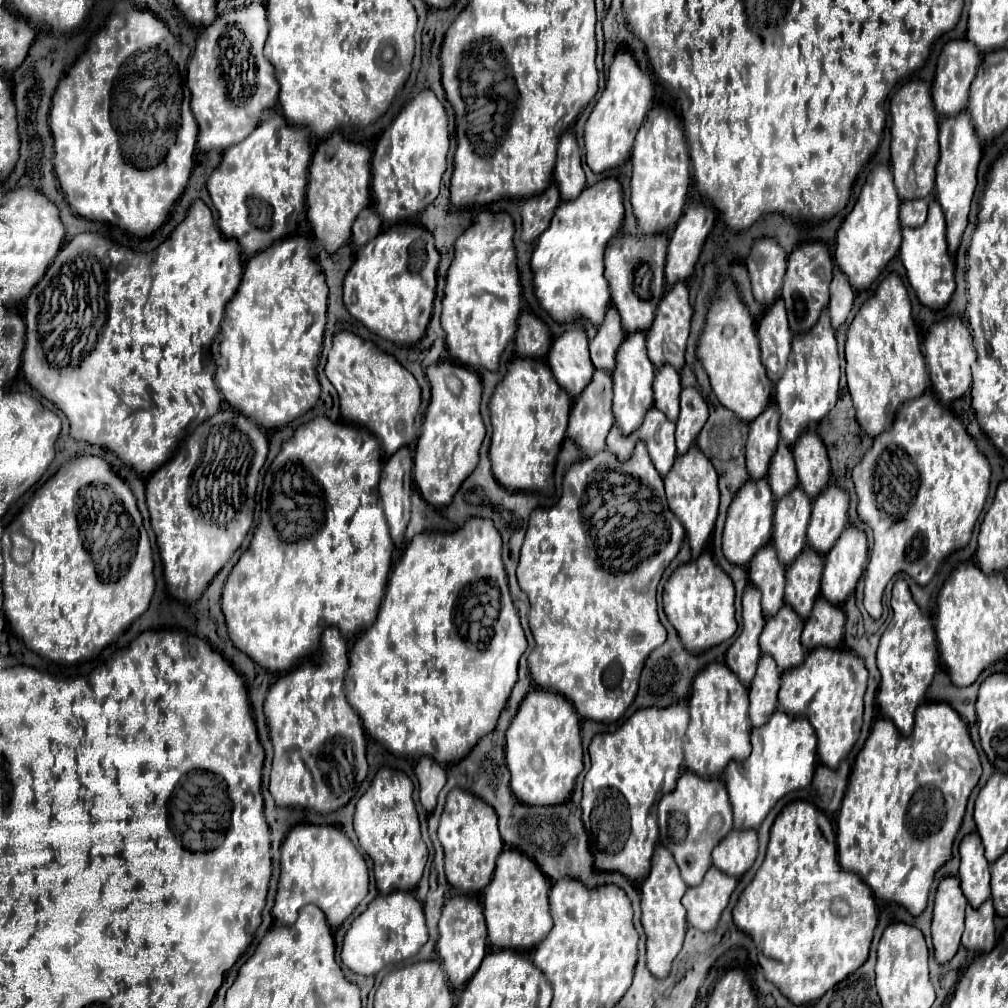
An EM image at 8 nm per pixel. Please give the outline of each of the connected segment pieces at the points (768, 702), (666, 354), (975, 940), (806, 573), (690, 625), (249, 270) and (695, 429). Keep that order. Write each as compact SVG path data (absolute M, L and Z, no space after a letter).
M761 656L753 686L749 690L749 720L753 728L767 724L775 714L779 680L781 672L775 660L771 660L771 656Z
M683 282L675 284L669 288L657 308L655 322L651 330L647 332L647 350L649 350L649 360L653 362L655 368L661 368L665 364L673 366L675 370L681 370L685 366L685 348L687 348L687 338L691 330L691 304L689 304L689 290Z
M991 900L983 902L979 908L967 908L963 946L967 950L991 952L995 948L995 910Z
M805 548L797 556L797 560L787 568L785 604L791 606L803 622L807 622L811 608L819 598L821 574L823 574L823 556L811 548Z
M703 552L699 560L679 566L667 580L663 592L663 608L667 620L677 630L677 636L689 654L703 654L735 634L737 622L733 600L735 588L731 584L731 578L715 564L709 552Z
M305 236L283 238L283 244L275 244L275 248L269 248L267 252L251 258L245 266L237 294L227 304L221 332L215 342L215 382L231 408L255 420L255 424L265 430L287 426L289 422L311 410L321 392L317 380L317 364L323 348L325 324L327 284Z
M683 388L681 414L677 420L677 430L675 430L679 454L685 454L695 444L695 438L699 436L707 418L709 418L709 406L705 396L697 388Z

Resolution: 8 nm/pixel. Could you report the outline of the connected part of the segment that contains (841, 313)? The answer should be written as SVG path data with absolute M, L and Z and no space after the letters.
M835 268L835 276L831 282L831 300L827 306L833 330L839 330L839 326L847 320L847 316L853 308L853 300L855 300L853 288L847 284L847 278L843 276L843 272L839 272Z

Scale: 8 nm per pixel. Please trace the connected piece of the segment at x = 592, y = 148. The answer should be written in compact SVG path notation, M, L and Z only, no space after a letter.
M621 52L615 56L607 88L603 90L597 106L593 108L587 124L585 124L585 160L593 174L601 174L605 170L621 166L633 150L633 140L637 130L641 128L645 116L649 114L653 104L653 82L651 78L639 70L635 58L629 52Z

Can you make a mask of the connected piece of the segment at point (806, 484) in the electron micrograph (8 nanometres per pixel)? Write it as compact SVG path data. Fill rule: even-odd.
M807 432L795 448L791 448L799 474L799 488L813 500L817 498L827 484L831 482L831 466L827 458L827 450L817 434Z

